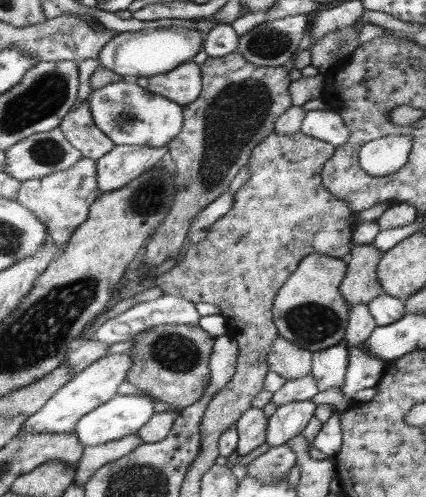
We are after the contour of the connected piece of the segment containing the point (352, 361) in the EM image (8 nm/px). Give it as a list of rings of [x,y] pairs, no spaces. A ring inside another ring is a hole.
[[[362,344],[349,350],[346,384],[341,388],[341,394],[343,398],[352,399],[359,390],[374,388],[383,377],[387,364],[375,359]]]

